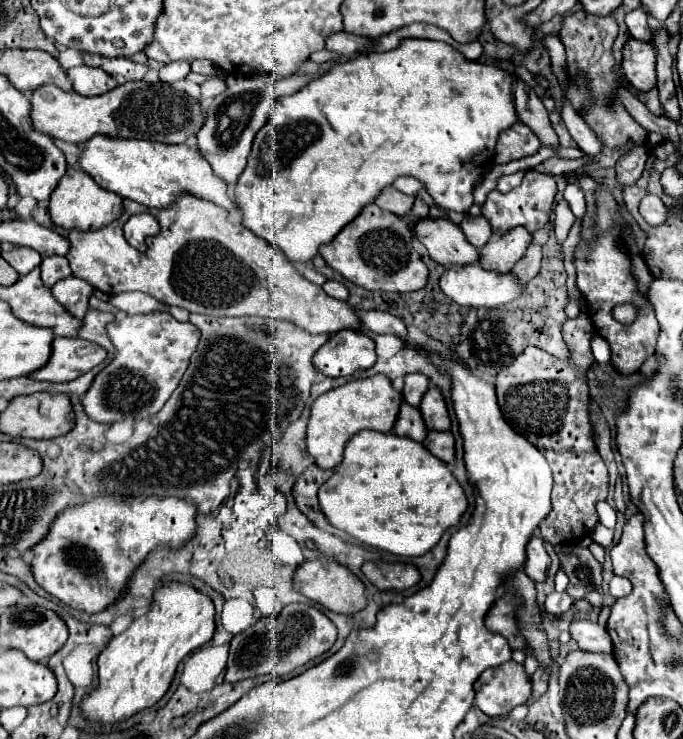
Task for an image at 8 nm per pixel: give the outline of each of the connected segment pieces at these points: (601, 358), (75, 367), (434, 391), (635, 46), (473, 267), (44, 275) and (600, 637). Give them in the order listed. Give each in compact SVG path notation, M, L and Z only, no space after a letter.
M598 336L592 338L592 352L594 352L596 362L608 362L610 360L610 356L608 356L608 344L606 344L604 338L598 338Z
M54 338L50 360L30 378L46 382L70 382L98 366L104 358L106 352L94 342L82 338Z
M432 386L420 404L420 412L424 418L424 424L428 430L436 430L436 432L446 432L450 428L450 418L448 418L448 410L446 410L446 402L440 394L440 390L436 386Z
M630 38L622 48L622 74L636 90L652 90L656 86L656 50L652 44Z
M468 264L468 266L452 266L448 270L444 270L444 274L440 276L440 290L452 298L456 304L460 306L474 306L474 308L496 308L496 306L504 306L508 302L512 302L514 298L518 298L524 290L524 286L518 284L518 280L514 278L514 274L498 274L498 272L490 272L480 268L478 264Z
M65 256L43 257L40 269L41 279L46 288L51 288L58 280L72 275L72 270Z
M572 620L570 622L570 636L578 642L580 650L586 652L612 652L612 640L608 638L608 630L592 620Z

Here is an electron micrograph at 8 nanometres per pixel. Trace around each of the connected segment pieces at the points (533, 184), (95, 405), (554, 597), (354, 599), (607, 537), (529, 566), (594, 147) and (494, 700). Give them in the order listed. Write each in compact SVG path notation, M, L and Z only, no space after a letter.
M528 170L522 184L508 194L500 194L498 190L492 190L488 194L486 204L482 206L482 216L490 222L492 226L492 238L500 238L508 230L516 226L524 226L530 234L534 234L538 228L550 222L550 216L554 212L554 194L556 194L556 182L550 174Z
M168 312L128 314L106 326L108 338L116 348L114 360L96 374L92 386L80 400L88 418L112 424L126 418L144 420L162 410L164 402L176 390L190 356L200 342L200 330L190 322L178 322Z
M552 592L552 594L548 594L546 600L544 600L544 610L546 610L548 614L560 616L560 614L566 612L566 604L572 604L572 602L574 602L574 600L572 600L566 592L562 592L562 594Z
M314 558L314 560L304 562L294 574L294 588L302 592L306 598L318 602L320 606L336 614L354 614L354 612L364 610L368 604L366 594L364 594L364 584L348 568L340 566L338 562L330 558Z
M600 522L594 526L594 530L592 530L592 538L594 538L594 542L598 542L598 544L602 544L604 548L608 548L610 544L612 544L612 530L608 530L606 526L602 526Z
M532 536L530 542L526 544L526 562L524 562L524 572L534 580L534 582L544 582L546 580L546 570L550 566L550 556L544 548L544 540L538 536Z
M564 98L564 106L562 106L562 120L568 126L570 136L574 138L574 142L578 144L578 148L582 152L586 152L588 156L596 156L602 150L602 142L596 138L596 134L590 130L590 126L586 122L582 122L580 114L574 112L574 108L570 106L570 102Z
M510 660L496 668L488 668L474 684L474 704L486 716L506 716L514 706L524 704L532 694L532 684L524 666Z

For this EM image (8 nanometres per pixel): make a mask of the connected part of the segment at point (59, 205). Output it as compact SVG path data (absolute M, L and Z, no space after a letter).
M68 170L64 178L60 178L56 190L50 196L50 216L52 222L60 228L68 230L98 230L100 226L106 226L108 222L114 222L122 212L122 200L118 194L112 194L92 180L90 174L84 174L84 170Z

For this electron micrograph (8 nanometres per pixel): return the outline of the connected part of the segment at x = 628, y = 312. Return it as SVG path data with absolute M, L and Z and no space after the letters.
M622 304L620 310L614 310L614 318L620 320L622 324L632 324L638 316L638 306L634 304Z

